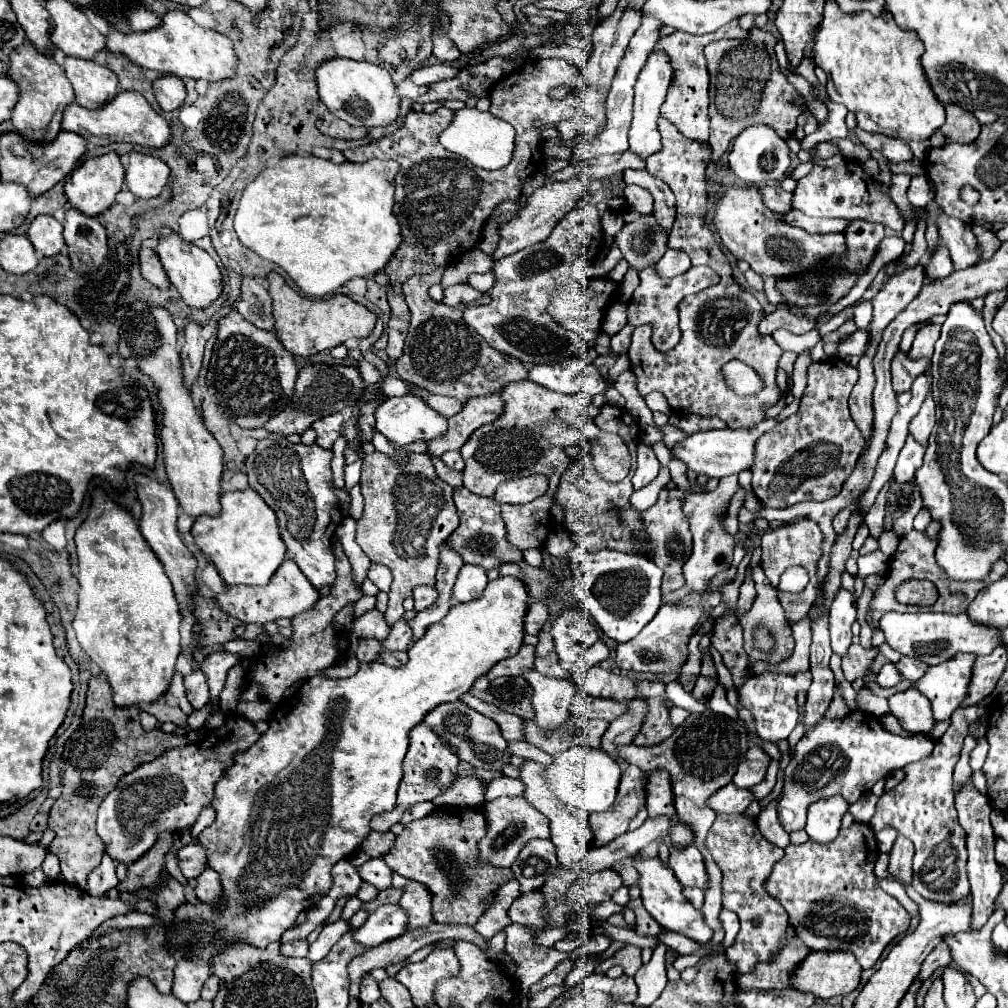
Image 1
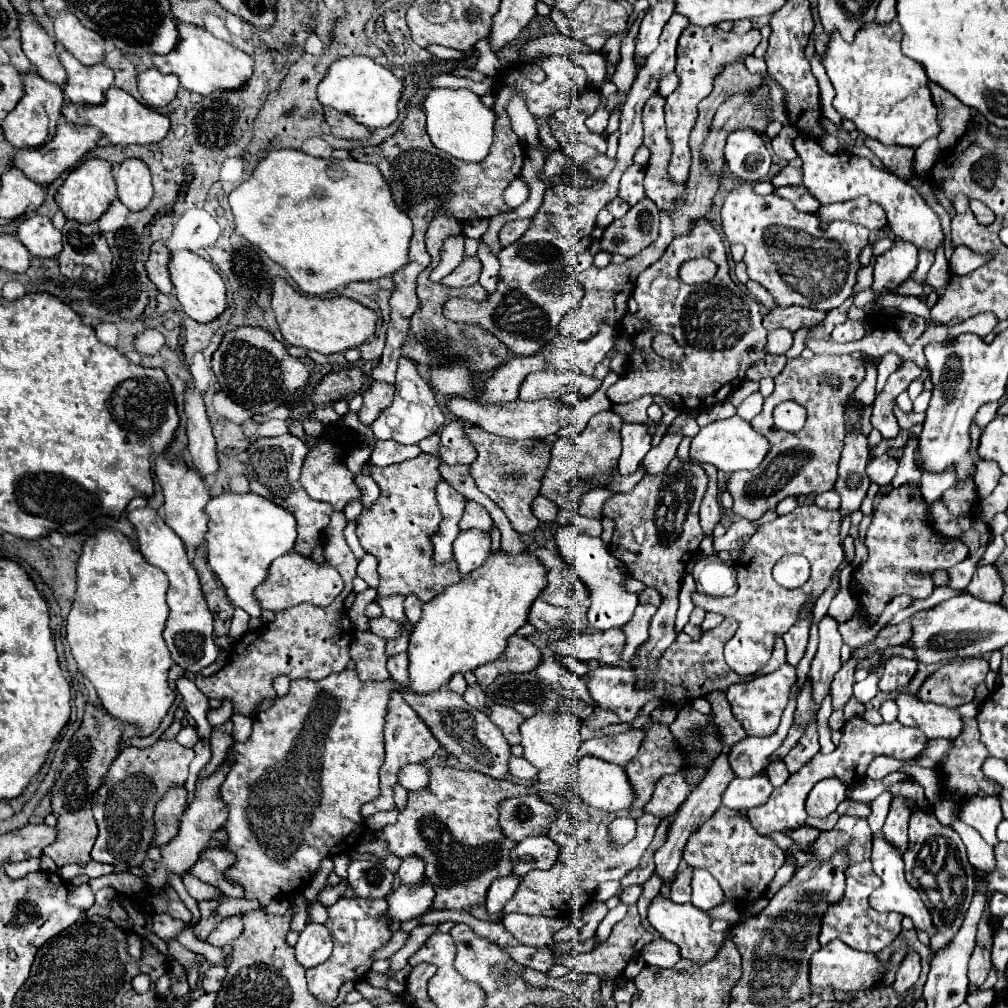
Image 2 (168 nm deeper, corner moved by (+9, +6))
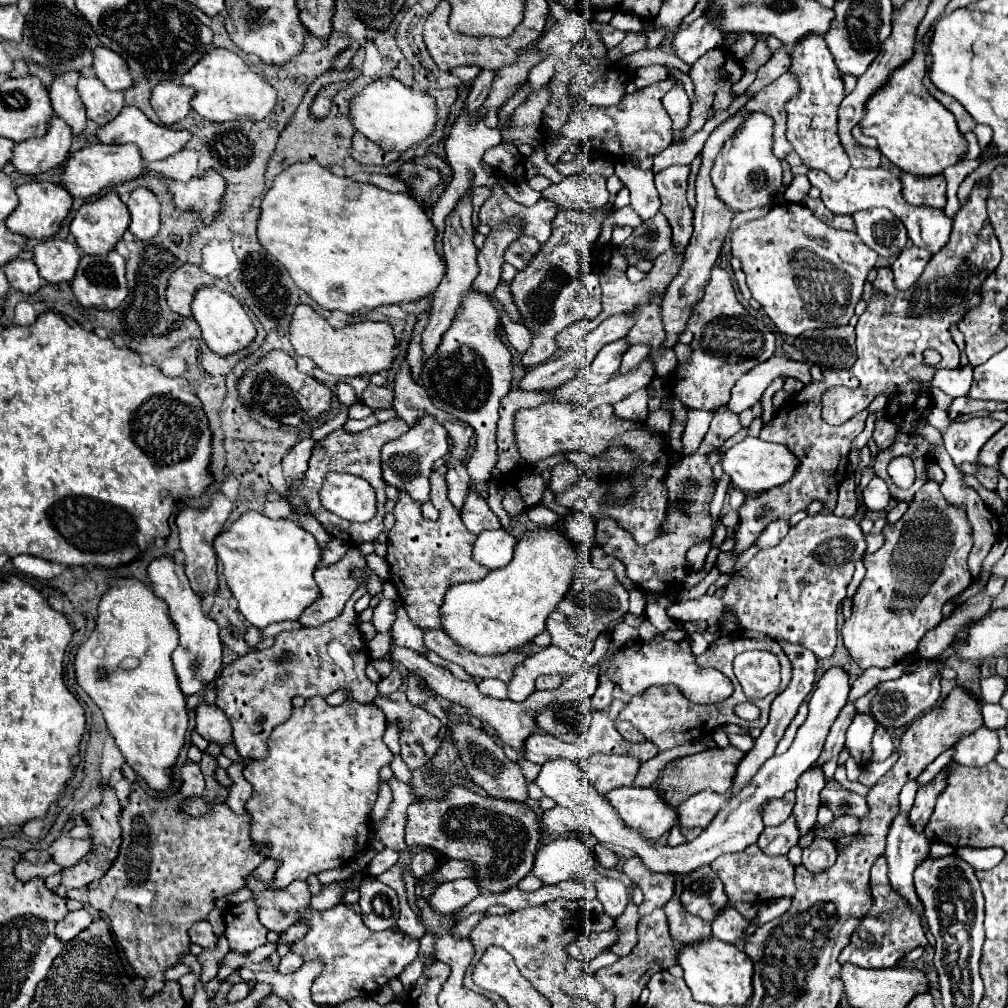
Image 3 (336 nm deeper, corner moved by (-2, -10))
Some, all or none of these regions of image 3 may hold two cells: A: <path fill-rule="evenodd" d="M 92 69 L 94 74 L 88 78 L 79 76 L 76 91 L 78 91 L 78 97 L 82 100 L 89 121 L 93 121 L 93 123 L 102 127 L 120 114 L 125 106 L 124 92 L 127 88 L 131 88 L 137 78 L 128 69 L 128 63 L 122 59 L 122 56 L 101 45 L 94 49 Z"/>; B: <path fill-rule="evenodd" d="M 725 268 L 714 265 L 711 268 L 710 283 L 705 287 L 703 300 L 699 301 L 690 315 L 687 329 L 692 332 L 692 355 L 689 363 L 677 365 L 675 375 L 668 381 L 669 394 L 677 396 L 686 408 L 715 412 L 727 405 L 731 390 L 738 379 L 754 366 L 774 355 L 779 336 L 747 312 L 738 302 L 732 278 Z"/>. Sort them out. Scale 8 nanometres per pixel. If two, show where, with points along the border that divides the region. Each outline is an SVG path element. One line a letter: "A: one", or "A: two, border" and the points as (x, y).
A: two, border (93, 74), (109, 89), (119, 90), (123, 93)
B: one

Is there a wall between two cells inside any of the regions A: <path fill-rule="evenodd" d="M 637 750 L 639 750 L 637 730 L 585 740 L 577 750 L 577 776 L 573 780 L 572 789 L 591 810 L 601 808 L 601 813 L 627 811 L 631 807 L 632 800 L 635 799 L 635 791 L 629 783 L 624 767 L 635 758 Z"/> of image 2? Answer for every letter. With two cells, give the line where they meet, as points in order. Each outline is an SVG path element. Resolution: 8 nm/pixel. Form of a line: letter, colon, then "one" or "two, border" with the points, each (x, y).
A: two, border (578, 759), (583, 755), (591, 754), (606, 762), (616, 763), (623, 767)

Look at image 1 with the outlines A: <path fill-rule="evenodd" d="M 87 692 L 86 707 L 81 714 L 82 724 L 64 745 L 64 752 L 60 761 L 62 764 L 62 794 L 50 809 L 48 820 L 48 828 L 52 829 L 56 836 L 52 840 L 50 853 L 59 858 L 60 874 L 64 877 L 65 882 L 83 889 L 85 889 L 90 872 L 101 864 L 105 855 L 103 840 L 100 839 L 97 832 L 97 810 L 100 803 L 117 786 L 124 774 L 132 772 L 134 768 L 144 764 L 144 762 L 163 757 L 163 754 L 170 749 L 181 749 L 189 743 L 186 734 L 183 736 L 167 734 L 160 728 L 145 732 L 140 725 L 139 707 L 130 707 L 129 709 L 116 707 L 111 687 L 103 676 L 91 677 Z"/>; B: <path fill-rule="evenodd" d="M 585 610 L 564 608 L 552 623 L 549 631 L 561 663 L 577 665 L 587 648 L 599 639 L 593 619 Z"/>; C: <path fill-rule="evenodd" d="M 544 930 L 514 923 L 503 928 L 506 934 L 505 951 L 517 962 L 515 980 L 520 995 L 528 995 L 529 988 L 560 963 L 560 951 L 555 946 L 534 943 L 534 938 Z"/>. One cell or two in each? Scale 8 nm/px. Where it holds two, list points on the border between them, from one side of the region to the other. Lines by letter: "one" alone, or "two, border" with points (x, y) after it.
A: one
B: one
C: one

